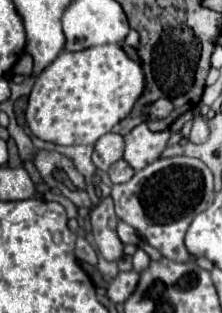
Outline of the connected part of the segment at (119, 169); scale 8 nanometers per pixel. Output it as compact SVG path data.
M118 160L110 166L108 176L110 176L112 184L122 184L122 182L128 182L134 176L134 170L128 166L126 160Z

